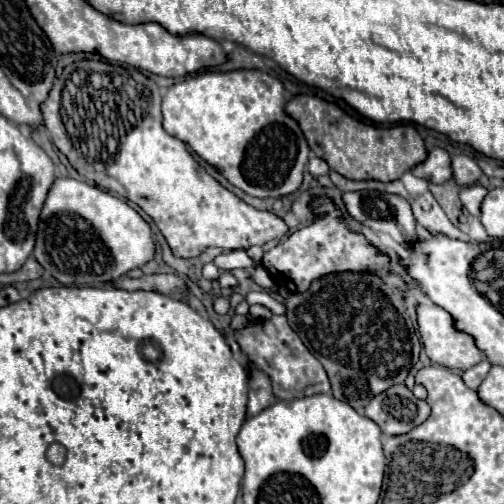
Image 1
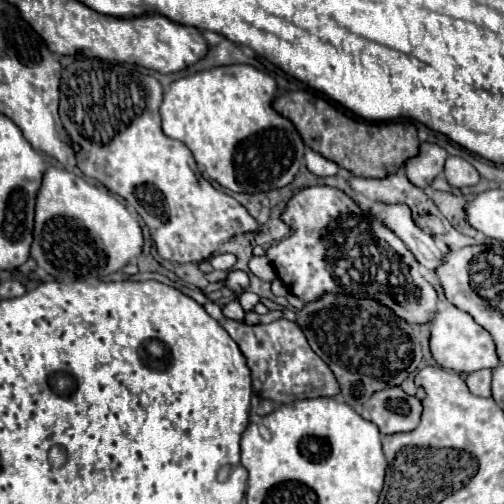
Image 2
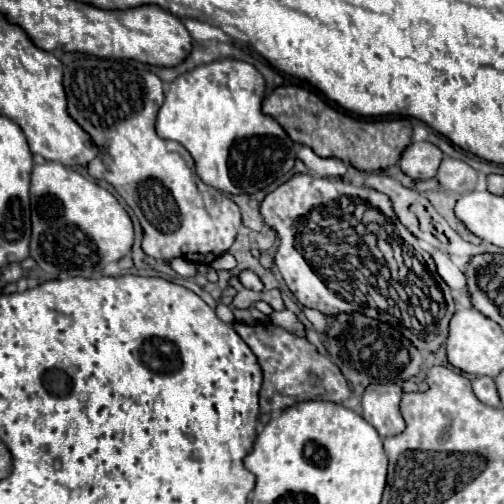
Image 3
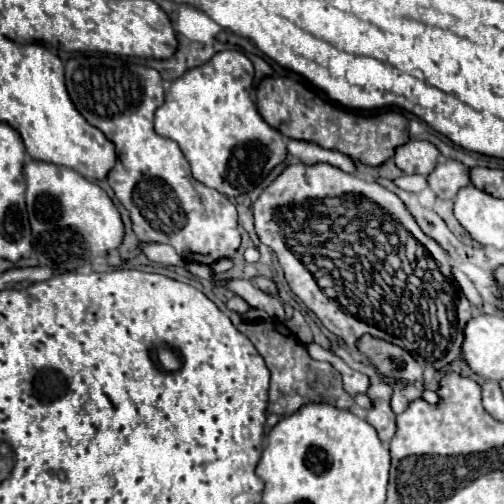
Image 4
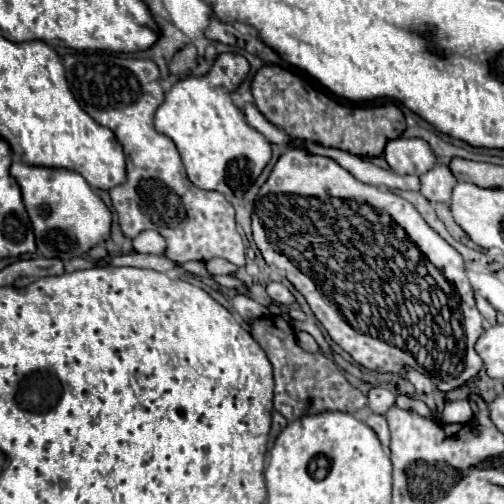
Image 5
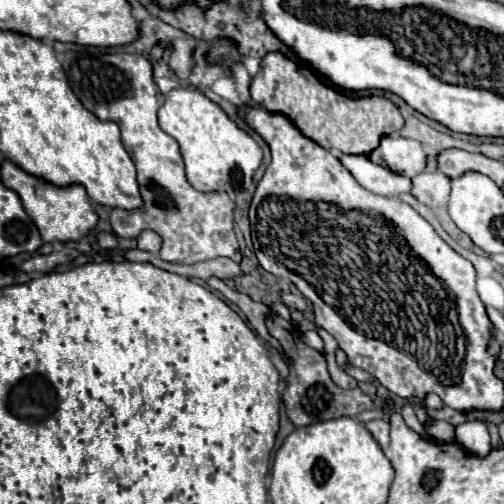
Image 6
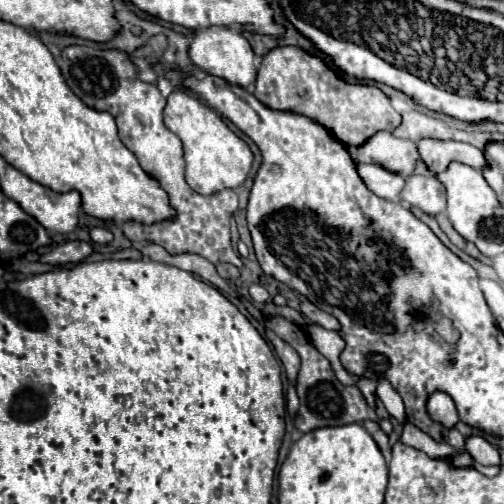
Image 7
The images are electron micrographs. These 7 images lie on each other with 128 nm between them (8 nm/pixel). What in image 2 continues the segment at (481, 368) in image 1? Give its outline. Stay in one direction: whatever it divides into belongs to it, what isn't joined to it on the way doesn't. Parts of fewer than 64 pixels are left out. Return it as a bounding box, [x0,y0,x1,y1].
[466,370,492,398]

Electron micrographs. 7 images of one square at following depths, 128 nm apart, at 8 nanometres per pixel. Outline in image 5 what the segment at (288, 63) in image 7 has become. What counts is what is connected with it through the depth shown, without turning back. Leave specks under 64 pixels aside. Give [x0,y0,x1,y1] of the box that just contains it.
[252,64,406,156]

